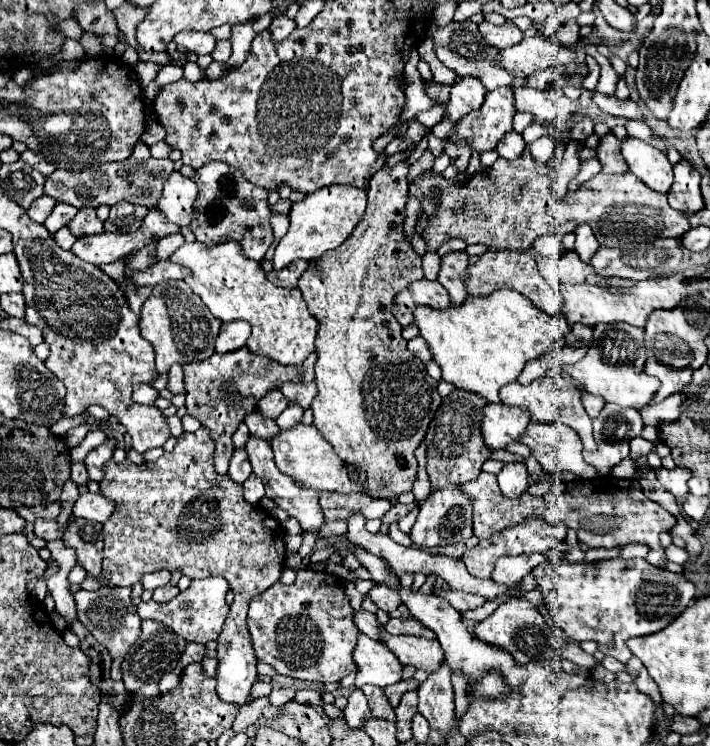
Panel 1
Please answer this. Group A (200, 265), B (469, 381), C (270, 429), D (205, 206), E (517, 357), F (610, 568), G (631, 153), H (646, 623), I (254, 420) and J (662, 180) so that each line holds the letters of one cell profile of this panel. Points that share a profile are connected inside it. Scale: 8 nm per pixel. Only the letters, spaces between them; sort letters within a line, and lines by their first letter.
A
B E
C I
D
F H
G J

